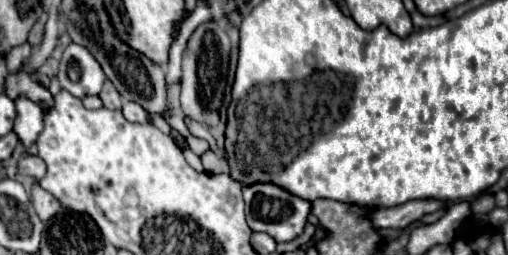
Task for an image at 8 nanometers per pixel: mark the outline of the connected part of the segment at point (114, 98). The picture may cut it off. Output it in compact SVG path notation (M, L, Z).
M104 83L102 91L100 91L100 99L104 103L104 107L108 109L120 109L120 95L116 91L116 87L112 87L112 83Z

